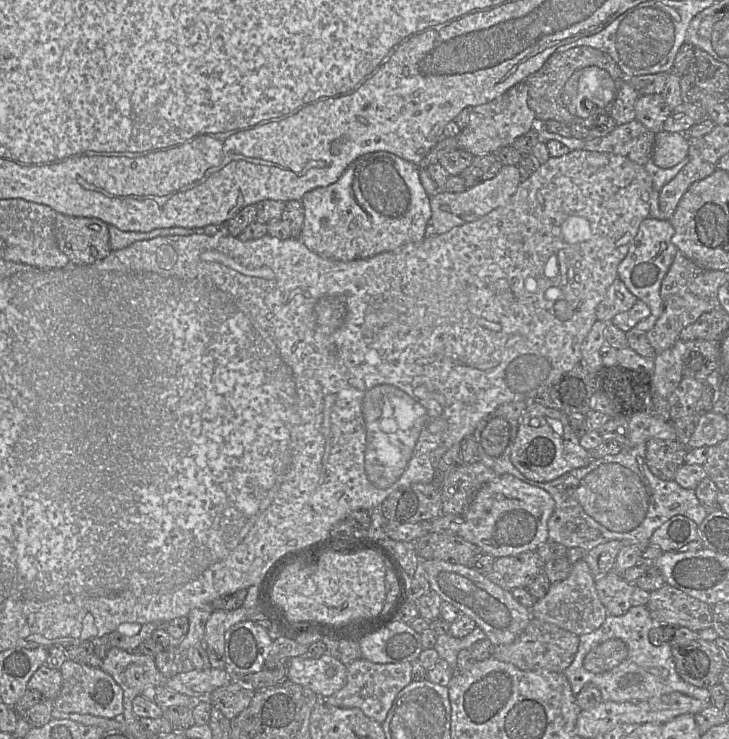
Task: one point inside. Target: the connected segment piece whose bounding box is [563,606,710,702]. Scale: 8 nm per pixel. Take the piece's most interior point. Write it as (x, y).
(649, 671)

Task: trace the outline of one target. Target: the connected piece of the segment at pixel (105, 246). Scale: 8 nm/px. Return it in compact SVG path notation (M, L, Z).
M57 214L55 239L59 250L69 258L70 265L87 266L111 253L109 227L109 224L97 218Z

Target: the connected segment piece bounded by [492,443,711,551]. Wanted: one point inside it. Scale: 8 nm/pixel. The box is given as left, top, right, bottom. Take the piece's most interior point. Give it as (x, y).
(616, 497)

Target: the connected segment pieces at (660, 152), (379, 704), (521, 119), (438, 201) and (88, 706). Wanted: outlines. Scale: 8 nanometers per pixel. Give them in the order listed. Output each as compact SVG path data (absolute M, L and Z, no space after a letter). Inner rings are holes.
M660 131L655 137L652 161L662 169L672 168L689 155L689 147L685 133Z
M360 658L347 665L345 685L335 694L320 699L341 708L359 708L368 717L383 723L397 694L412 681L411 673L411 662L378 664Z
M523 81L492 101L473 107L468 126L457 137L458 149L474 156L493 154L502 147L511 146L518 137L536 127L535 114L528 106L527 81Z
M504 165L494 178L469 187L463 192L437 191L430 199L432 215L429 233L443 234L455 227L485 216L492 210L504 205L515 193L522 180L517 165Z
M67 659L61 666L62 688L53 700L53 707L65 713L89 714L93 716L120 719L123 714L123 690L102 668L91 667Z

